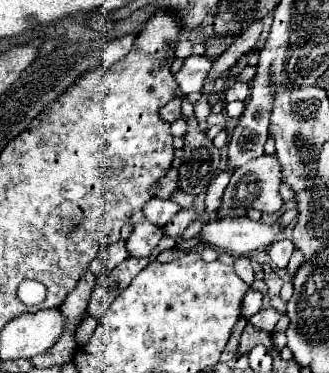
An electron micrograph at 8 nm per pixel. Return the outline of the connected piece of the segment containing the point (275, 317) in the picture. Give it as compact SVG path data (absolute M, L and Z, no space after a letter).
M265 307L265 309L261 309L259 313L255 313L249 321L251 321L255 327L265 329L267 333L273 333L273 329L275 329L275 325L277 325L279 319L281 319L281 313L279 313L277 309Z

